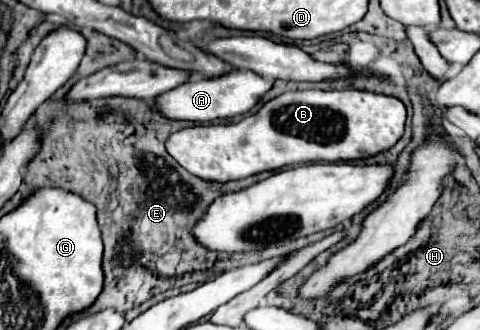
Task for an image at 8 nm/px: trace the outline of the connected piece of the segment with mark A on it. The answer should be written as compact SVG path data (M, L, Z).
M231 69L225 73L225 77L193 77L191 81L171 89L169 93L163 93L157 97L155 107L171 119L187 119L187 121L213 121L213 119L227 119L235 115L243 115L251 111L257 101L273 89L273 81L257 77L257 73Z

